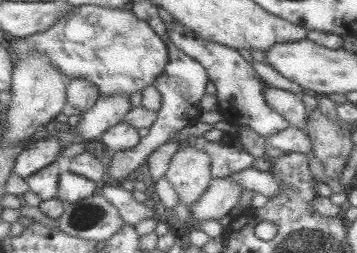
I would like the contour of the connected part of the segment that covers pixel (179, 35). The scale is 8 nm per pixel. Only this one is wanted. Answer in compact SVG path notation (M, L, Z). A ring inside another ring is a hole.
M175 18L167 23L167 32L168 37L177 48L198 59L199 62L203 63L203 66L206 66L211 81L217 90L218 109L225 114L225 120L241 122L235 124L235 126L249 126L249 128L252 128L265 138L291 126L290 122L282 114L269 106L267 97L265 97L266 83L255 72L255 68L251 66L251 62L245 53L239 49L207 40L207 38L194 33L188 26Z

